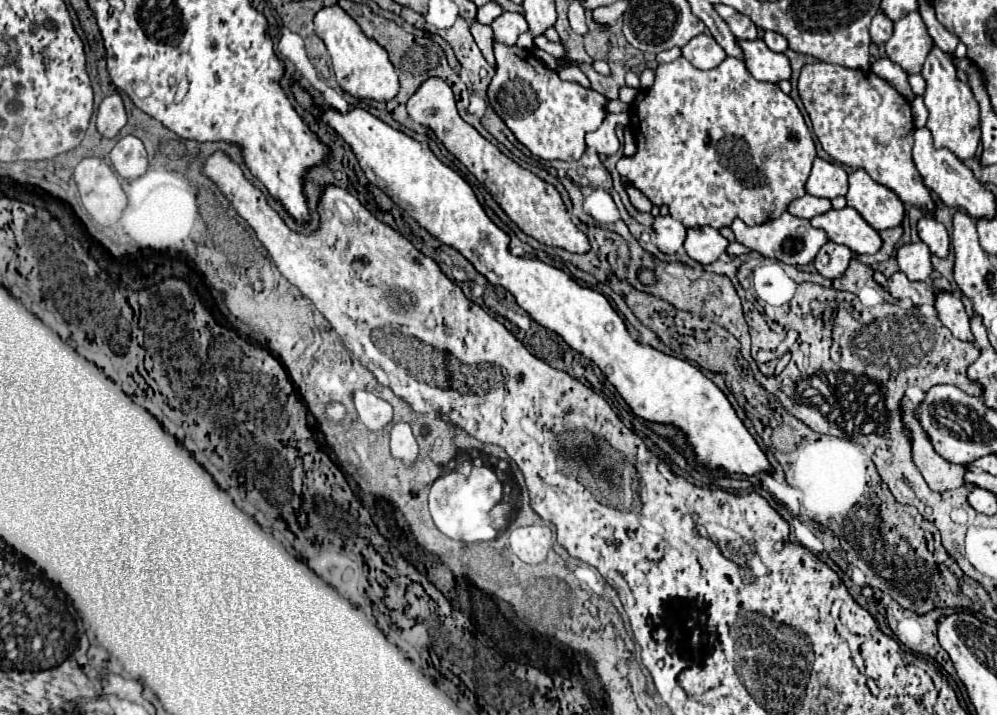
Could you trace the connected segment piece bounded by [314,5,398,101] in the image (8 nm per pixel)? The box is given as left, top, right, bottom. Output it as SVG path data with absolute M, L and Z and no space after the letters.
M340 5L322 7L314 15L314 31L324 41L332 59L336 81L346 93L358 99L376 101L390 101L398 95L398 73L390 63L388 53L376 41L368 39L358 27L358 23Z

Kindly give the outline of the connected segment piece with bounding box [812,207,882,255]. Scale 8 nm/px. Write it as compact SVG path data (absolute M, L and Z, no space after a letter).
M844 207L840 211L830 209L828 213L814 217L812 227L822 229L830 241L846 245L858 255L876 253L882 247L880 233L870 227L852 207Z

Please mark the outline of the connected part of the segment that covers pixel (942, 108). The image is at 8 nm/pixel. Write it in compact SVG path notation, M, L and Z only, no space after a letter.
M938 47L930 51L922 69L922 77L926 79L924 103L930 113L926 127L934 135L934 145L938 149L950 149L960 161L972 159L980 143L980 109L970 87L956 79L956 67L950 63L950 55L942 53Z

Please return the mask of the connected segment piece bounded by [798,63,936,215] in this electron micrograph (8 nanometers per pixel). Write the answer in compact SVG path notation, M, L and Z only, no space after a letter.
M812 63L806 65L798 79L798 93L800 99L810 115L812 129L822 145L822 149L838 163L848 165L852 169L864 169L874 181L892 189L906 205L912 205L928 215L936 211L936 203L930 195L930 189L922 183L918 169L912 163L912 135L914 135L914 119L910 111L908 99L904 99L888 81L880 79L872 71L862 69L848 69L842 65L830 63Z

